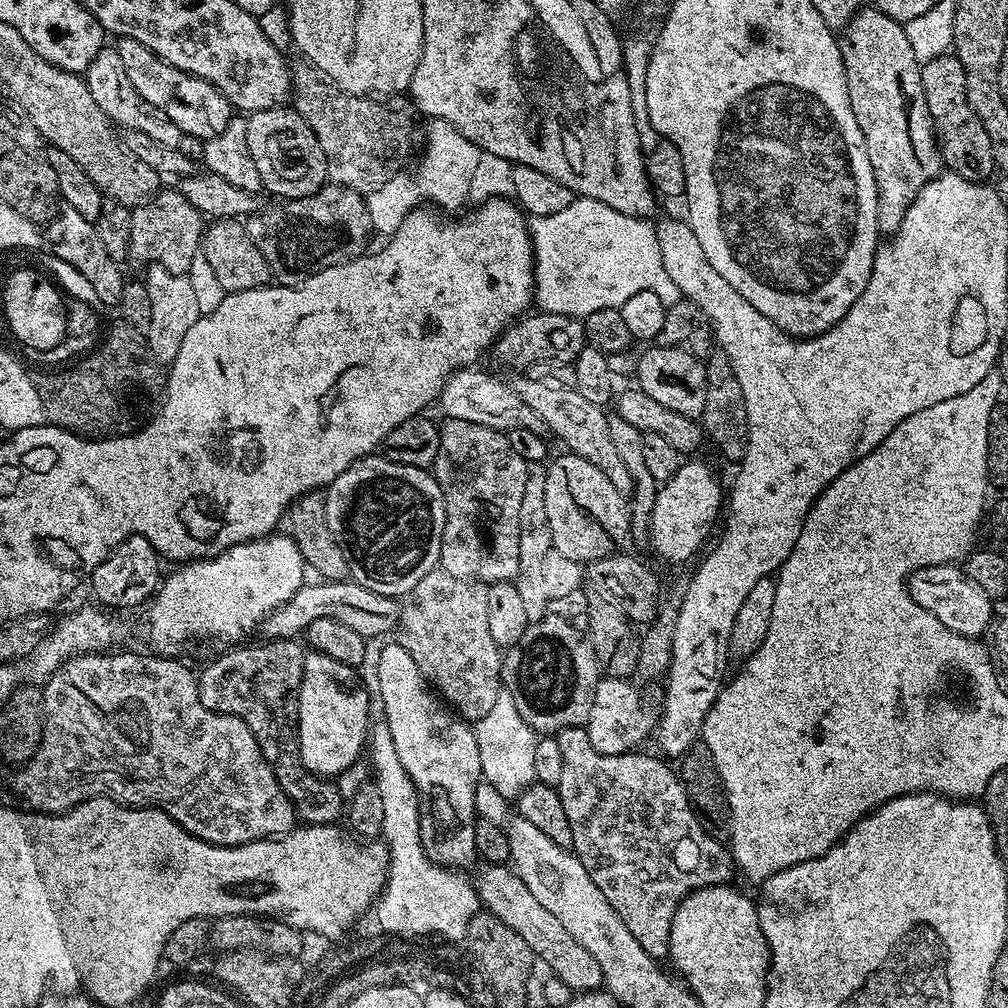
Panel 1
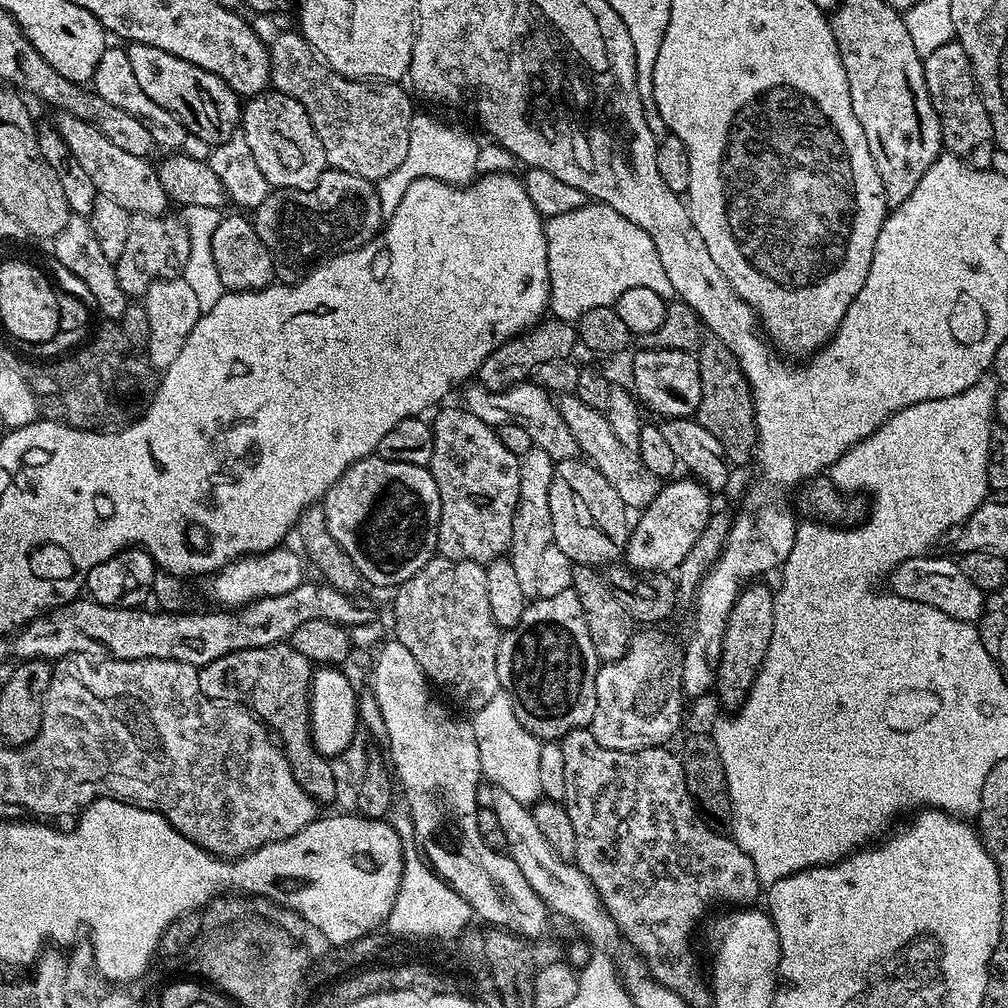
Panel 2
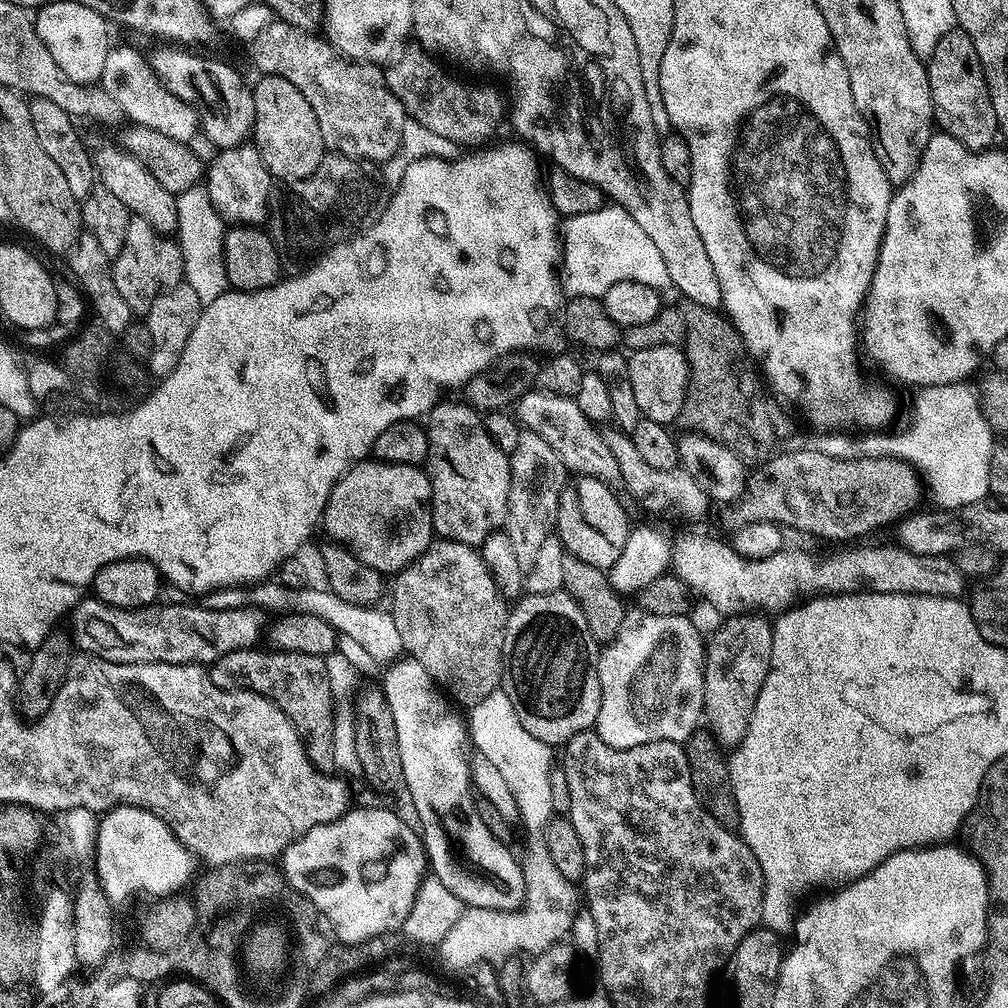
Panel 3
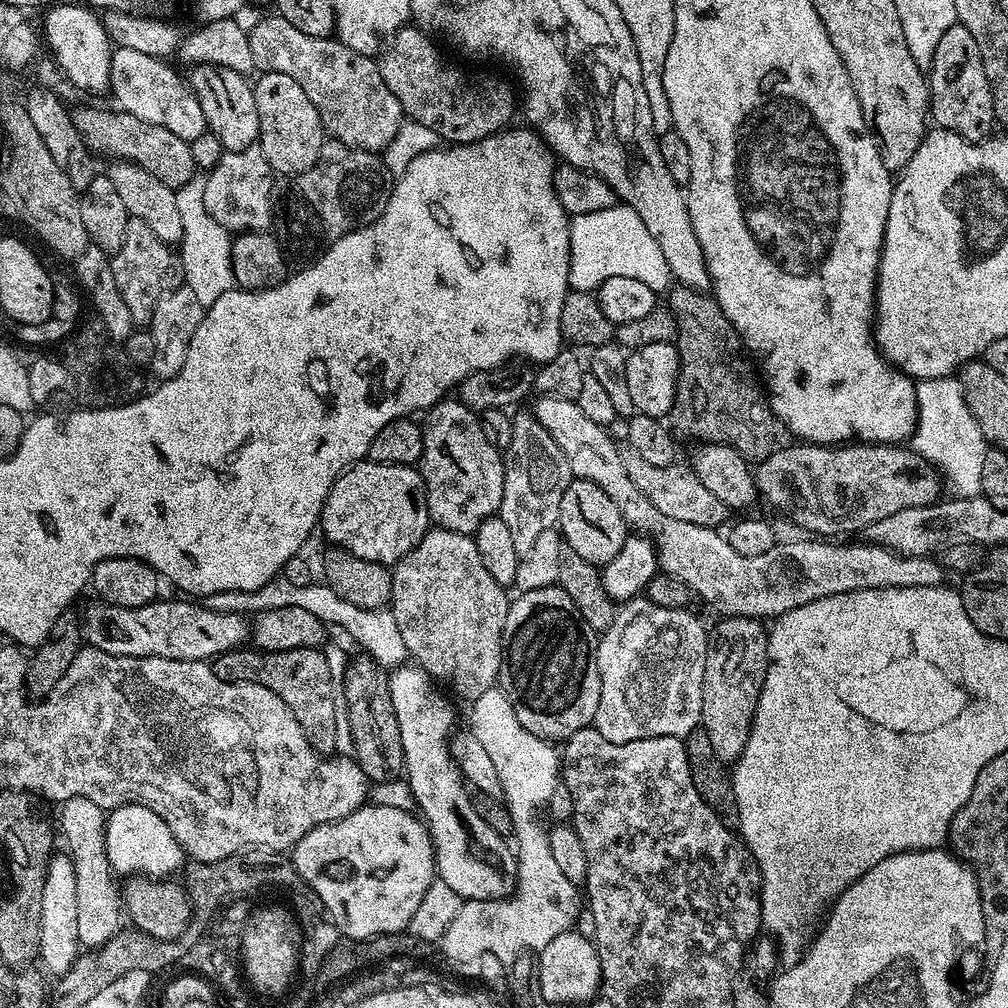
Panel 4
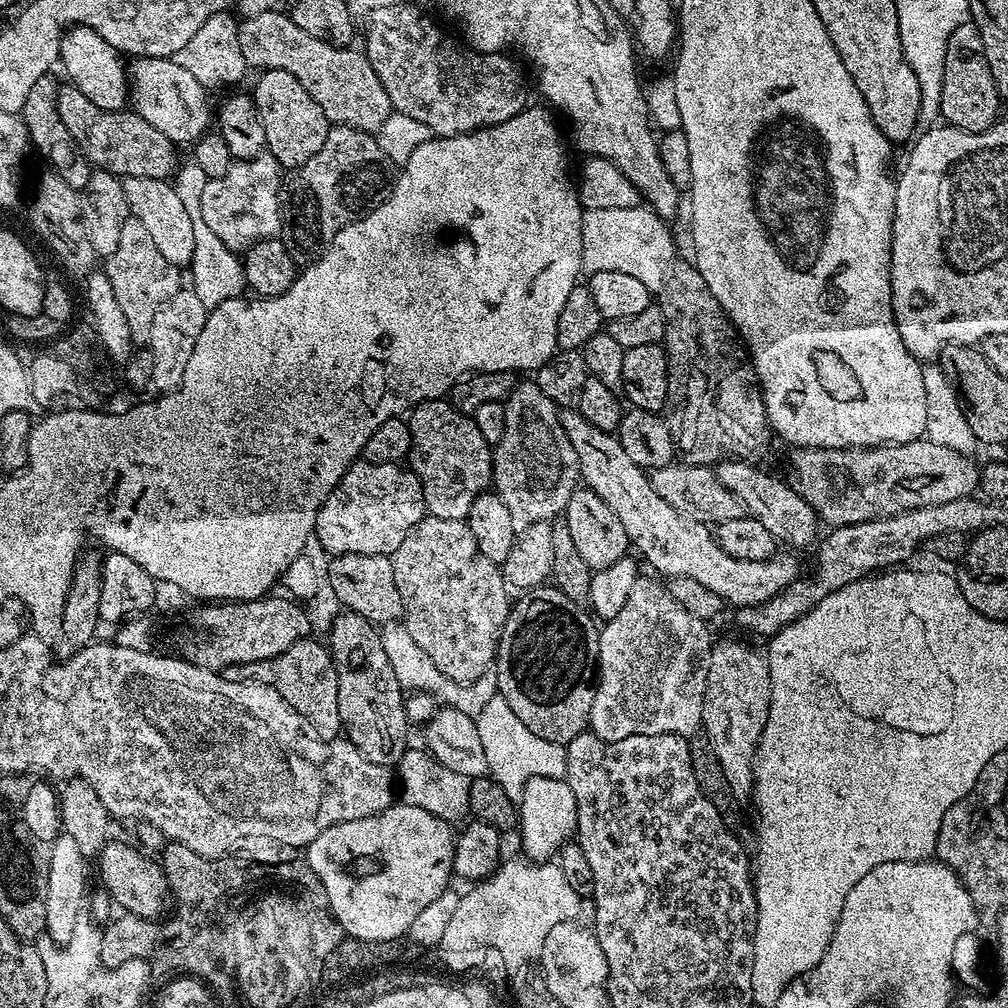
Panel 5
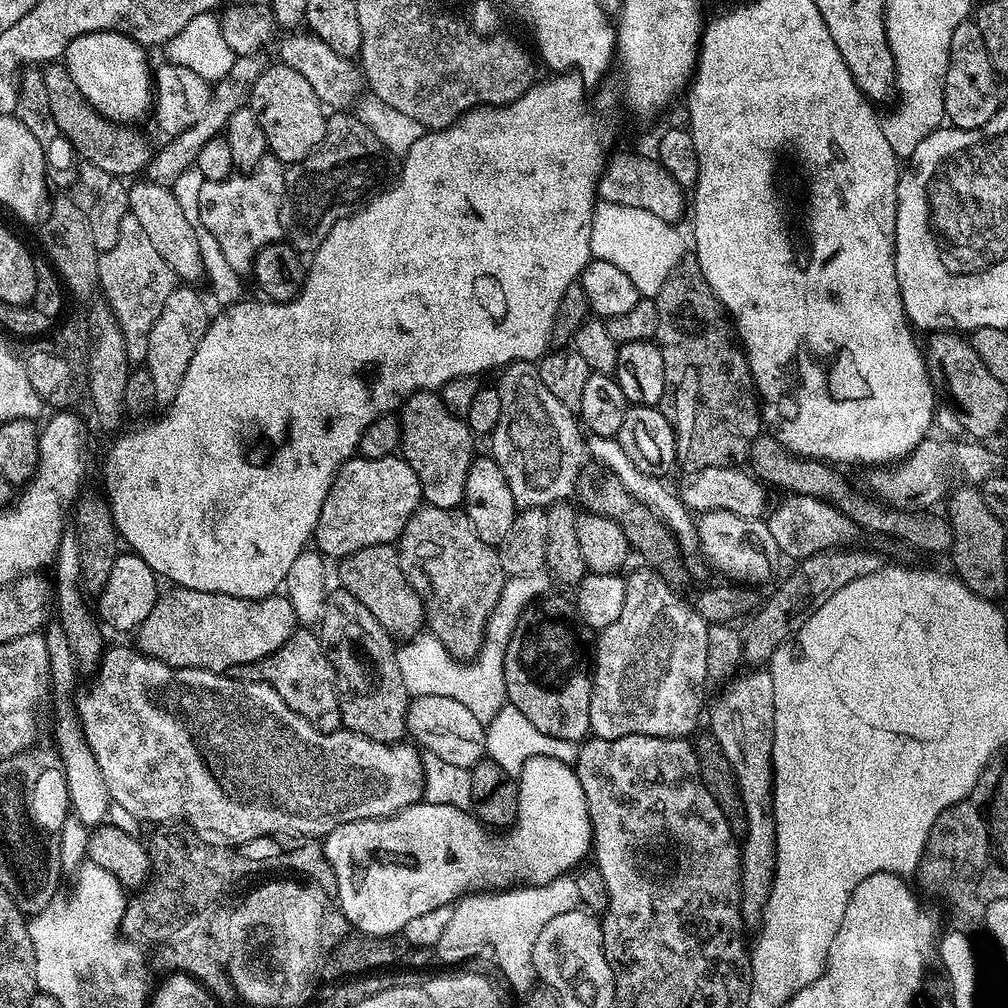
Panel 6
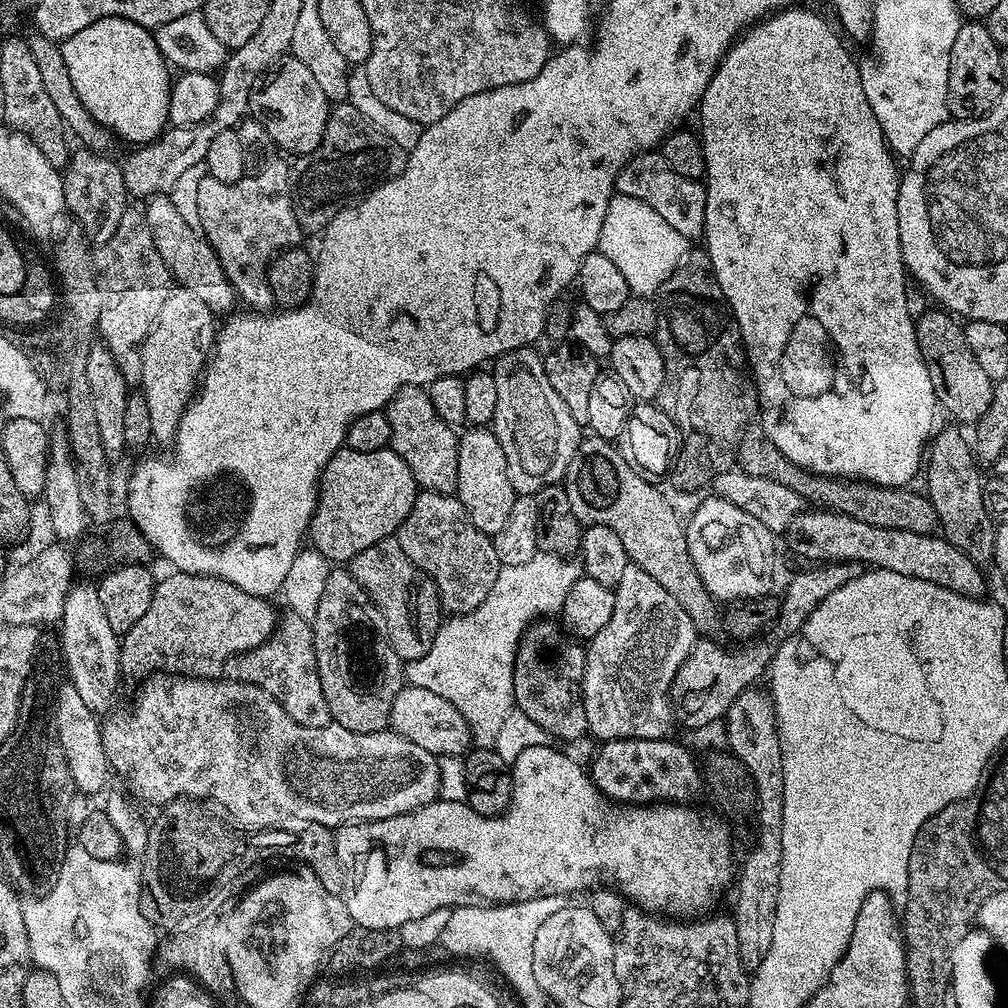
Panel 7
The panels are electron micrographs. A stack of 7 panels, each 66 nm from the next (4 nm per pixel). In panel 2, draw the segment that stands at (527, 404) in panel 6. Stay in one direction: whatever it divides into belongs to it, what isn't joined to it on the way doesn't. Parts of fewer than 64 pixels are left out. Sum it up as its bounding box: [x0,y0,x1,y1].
[507,447,556,601]

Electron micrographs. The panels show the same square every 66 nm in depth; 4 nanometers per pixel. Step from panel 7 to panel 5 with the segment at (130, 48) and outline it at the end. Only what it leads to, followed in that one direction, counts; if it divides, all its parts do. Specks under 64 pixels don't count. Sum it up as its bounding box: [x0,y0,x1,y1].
[59,26,130,110]

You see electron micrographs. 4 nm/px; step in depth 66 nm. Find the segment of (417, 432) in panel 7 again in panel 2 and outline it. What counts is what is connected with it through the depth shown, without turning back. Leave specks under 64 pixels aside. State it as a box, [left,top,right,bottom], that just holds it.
[430,407,520,566]

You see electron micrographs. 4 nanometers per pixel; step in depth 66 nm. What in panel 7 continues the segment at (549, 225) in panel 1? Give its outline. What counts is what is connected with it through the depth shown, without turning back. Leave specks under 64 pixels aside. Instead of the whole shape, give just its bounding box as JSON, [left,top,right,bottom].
[598,195,690,297]

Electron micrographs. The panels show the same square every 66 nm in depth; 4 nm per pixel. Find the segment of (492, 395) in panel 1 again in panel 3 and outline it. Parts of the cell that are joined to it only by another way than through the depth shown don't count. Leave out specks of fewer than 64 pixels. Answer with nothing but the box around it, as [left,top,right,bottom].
[514,388,616,478]

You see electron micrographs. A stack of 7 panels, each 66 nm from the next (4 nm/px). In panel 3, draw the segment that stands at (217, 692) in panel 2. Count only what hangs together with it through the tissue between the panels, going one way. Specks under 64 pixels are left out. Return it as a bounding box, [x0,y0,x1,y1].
[207,650,336,772]

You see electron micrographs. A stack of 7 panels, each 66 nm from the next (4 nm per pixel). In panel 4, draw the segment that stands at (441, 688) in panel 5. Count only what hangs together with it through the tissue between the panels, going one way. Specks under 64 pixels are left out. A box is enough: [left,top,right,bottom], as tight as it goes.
[200,576,409,669]

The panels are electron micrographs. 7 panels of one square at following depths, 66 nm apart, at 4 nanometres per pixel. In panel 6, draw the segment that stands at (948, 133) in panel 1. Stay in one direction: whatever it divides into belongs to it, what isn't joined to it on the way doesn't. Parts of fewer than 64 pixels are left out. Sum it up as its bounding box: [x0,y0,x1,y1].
[944,19,1002,128]

